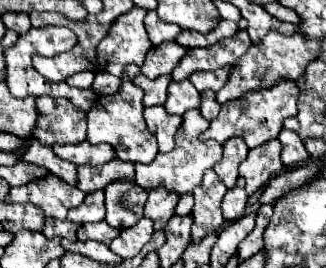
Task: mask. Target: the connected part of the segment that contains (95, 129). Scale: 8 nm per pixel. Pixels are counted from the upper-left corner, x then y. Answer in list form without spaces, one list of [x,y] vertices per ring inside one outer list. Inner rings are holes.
[[[128,79],[122,81],[122,87],[118,93],[108,97],[98,97],[98,101],[94,101],[92,109],[88,111],[88,143],[112,145],[116,151],[116,157],[120,157],[122,161],[150,163],[158,153],[158,145],[154,141],[154,135],[146,129],[146,121],[142,117],[142,111],[144,111],[142,97],[144,93]]]

